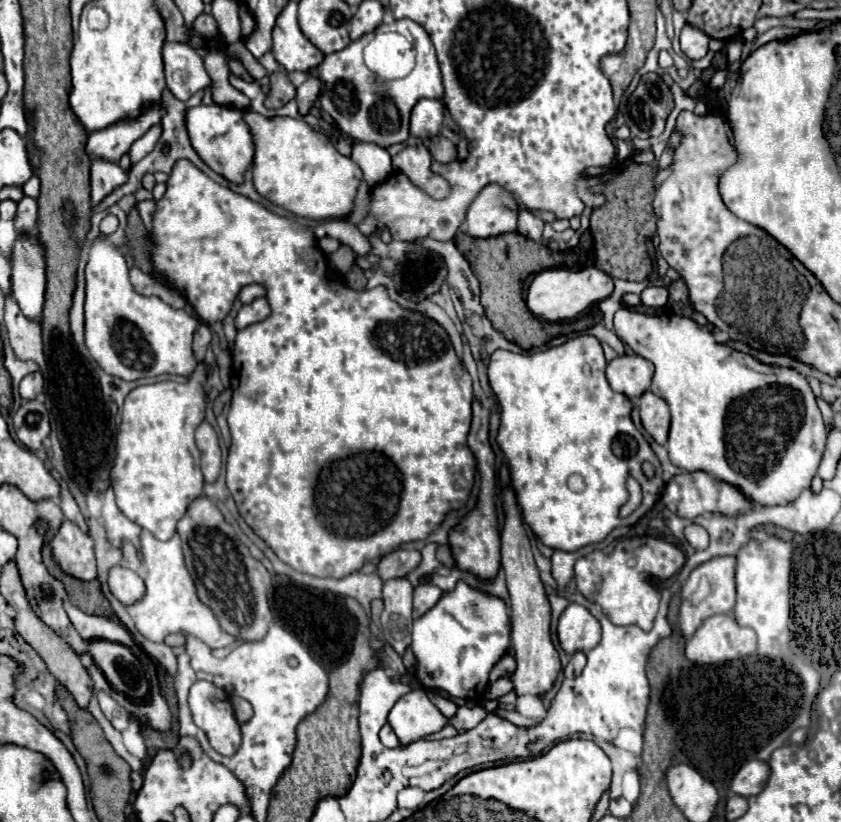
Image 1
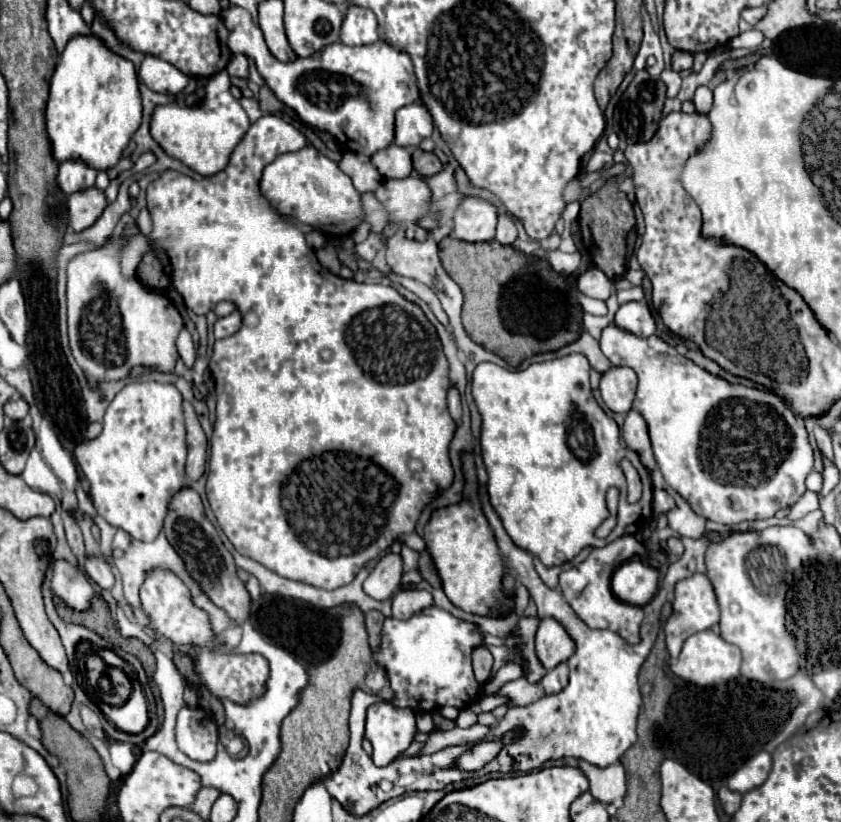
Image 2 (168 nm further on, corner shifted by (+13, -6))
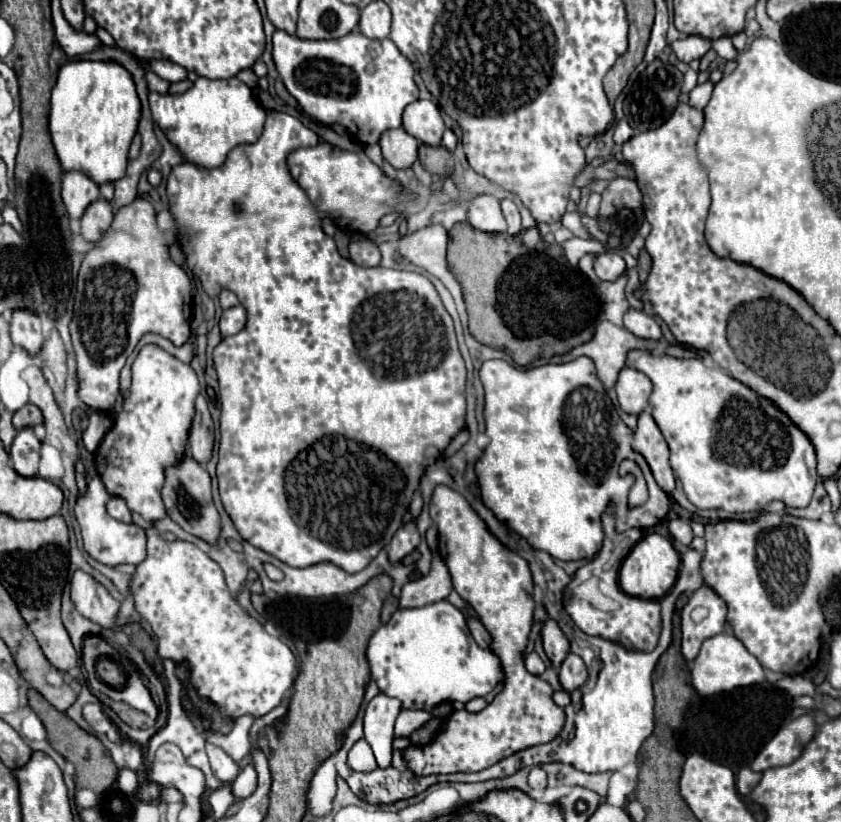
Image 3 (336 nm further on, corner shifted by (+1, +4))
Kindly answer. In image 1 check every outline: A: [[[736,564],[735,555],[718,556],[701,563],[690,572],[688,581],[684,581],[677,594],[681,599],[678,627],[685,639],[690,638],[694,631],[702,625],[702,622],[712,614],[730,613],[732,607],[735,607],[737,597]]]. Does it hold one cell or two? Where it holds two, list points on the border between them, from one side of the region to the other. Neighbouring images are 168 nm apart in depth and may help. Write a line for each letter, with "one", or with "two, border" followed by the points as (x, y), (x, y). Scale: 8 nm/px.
A: one

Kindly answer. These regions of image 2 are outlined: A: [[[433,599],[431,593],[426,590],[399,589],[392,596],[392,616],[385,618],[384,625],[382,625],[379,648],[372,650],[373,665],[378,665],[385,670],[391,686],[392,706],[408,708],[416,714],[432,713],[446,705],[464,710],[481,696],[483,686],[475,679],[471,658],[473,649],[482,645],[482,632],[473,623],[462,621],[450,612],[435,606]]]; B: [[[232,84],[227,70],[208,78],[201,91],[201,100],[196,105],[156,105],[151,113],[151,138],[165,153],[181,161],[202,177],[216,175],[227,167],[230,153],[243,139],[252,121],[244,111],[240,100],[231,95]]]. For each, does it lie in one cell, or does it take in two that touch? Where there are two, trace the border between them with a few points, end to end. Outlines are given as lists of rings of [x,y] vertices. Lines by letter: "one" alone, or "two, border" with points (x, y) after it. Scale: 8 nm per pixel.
A: two, border (433, 604), (406, 619), (394, 618), (392, 615)
B: one

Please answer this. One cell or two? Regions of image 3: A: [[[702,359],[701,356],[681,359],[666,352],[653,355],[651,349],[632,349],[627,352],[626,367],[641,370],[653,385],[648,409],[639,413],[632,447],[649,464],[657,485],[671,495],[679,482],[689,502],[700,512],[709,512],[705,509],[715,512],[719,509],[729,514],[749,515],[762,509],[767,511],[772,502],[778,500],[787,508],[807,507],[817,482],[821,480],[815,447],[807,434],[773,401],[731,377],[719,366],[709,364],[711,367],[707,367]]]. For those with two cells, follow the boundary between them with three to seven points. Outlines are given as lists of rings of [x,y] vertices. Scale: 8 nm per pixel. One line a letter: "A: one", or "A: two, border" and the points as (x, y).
A: two, border (648, 408), (668, 447), (670, 467), (678, 481)

